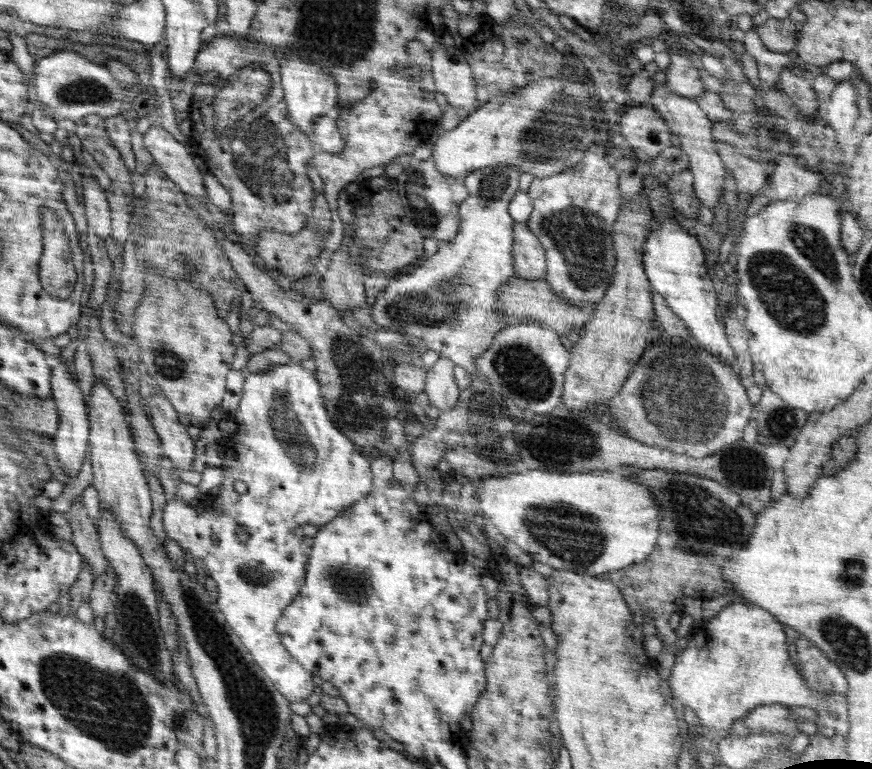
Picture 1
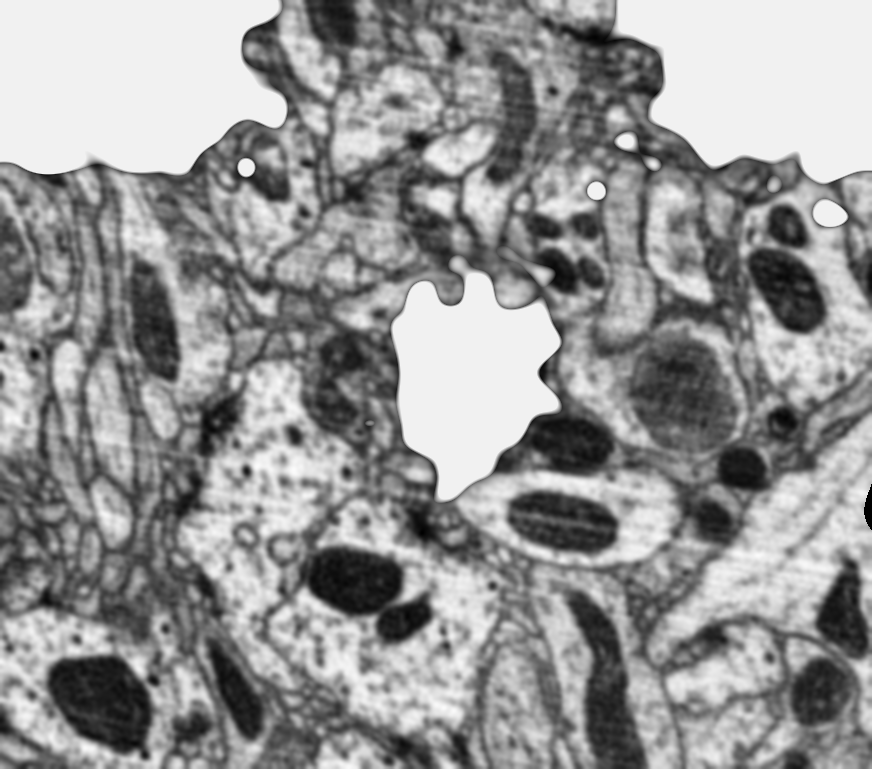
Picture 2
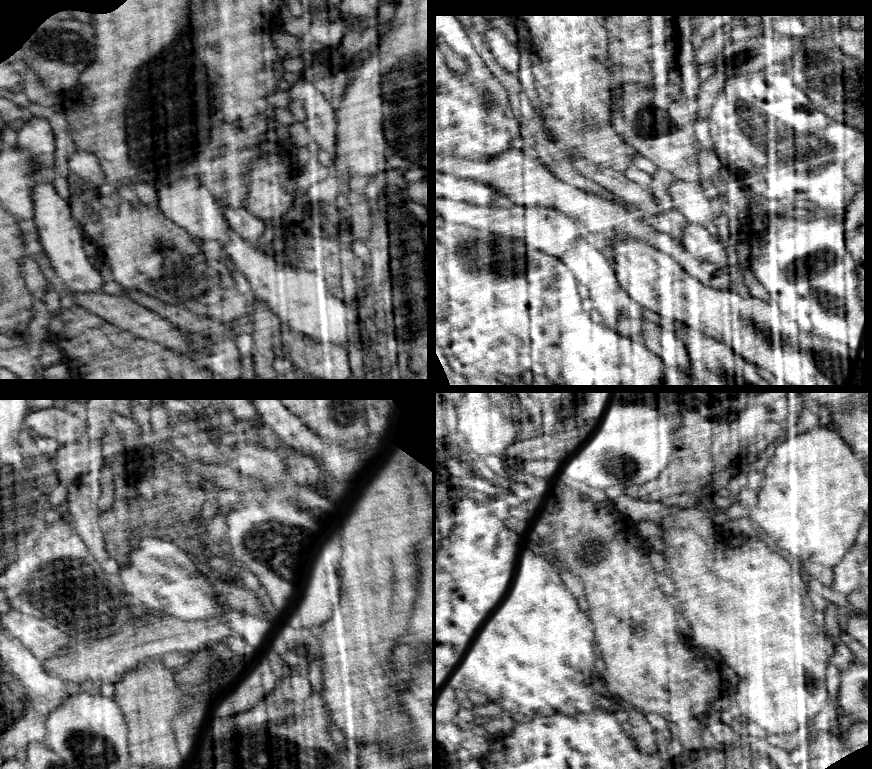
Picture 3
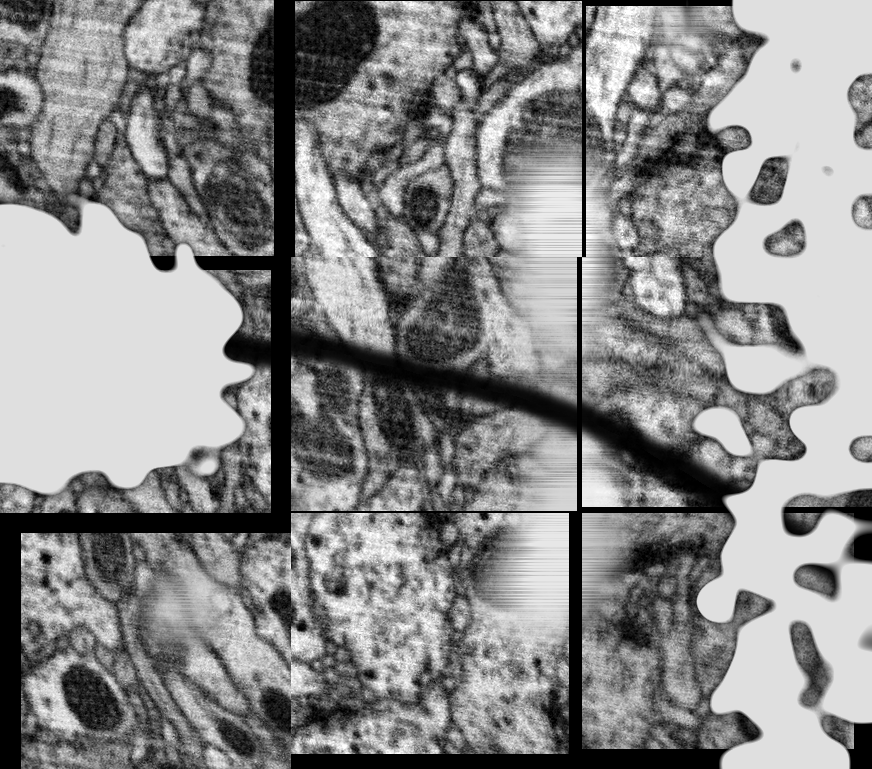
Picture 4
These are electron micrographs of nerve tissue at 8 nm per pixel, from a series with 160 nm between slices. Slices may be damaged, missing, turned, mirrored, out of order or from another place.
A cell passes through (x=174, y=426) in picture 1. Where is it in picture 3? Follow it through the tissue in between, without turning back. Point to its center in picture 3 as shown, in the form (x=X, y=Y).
(x=688, y=196)

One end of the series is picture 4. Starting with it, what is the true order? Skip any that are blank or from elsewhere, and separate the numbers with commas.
4, 3, 1, 2

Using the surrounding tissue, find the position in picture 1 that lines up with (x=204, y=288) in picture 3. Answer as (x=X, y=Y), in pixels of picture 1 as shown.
(x=278, y=194)

